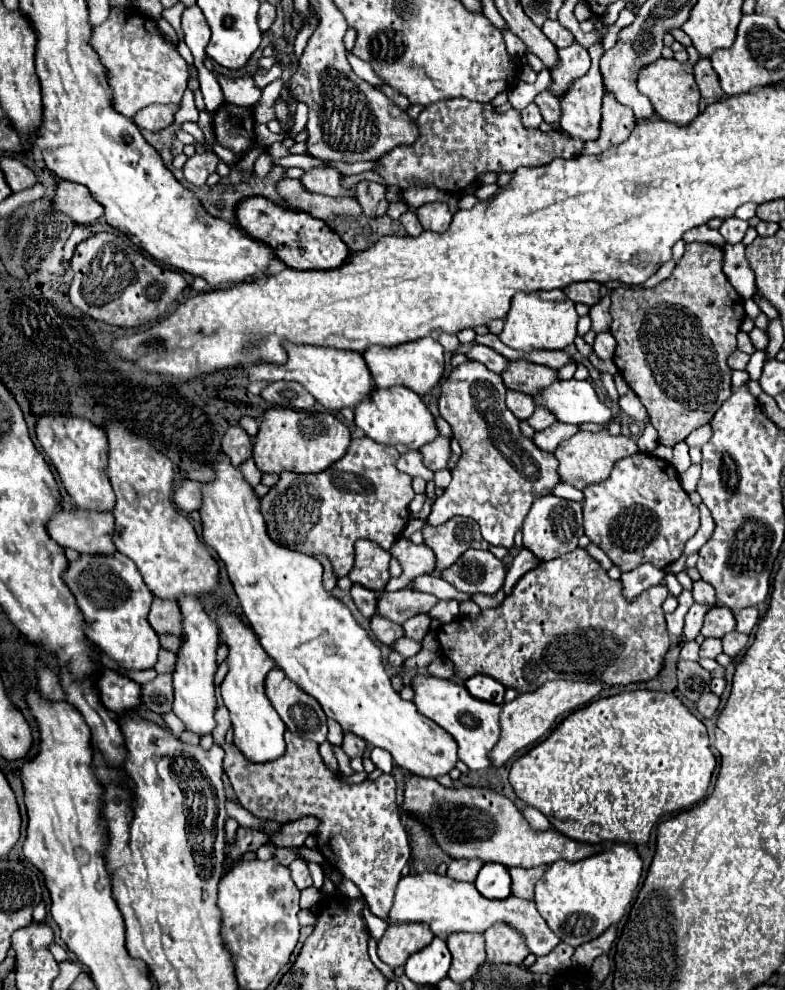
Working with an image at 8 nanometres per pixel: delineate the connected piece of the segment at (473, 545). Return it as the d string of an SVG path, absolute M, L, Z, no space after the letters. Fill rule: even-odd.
M453 517L437 527L423 523L421 533L423 543L435 553L435 569L429 573L431 577L441 577L443 569L451 567L467 549L489 549L479 533L479 525L467 517Z

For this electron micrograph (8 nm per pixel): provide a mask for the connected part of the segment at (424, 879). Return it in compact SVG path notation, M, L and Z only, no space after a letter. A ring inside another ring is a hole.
M429 871L413 873L413 875L409 873L409 875L401 877L401 881L397 883L397 889L395 889L393 907L391 907L387 917L389 917L389 921L387 921L389 925L427 923L429 929L437 937L447 937L449 933L457 933L457 931L483 933L491 925L495 925L499 921L505 921L505 923L513 925L515 929L519 929L525 935L527 947L537 957L547 955L559 943L559 937L543 921L543 917L535 909L533 901L523 901L523 899L517 899L513 895L503 899L503 901L487 899L481 893L477 893L475 883L461 883L461 881L455 881L447 875L429 873Z

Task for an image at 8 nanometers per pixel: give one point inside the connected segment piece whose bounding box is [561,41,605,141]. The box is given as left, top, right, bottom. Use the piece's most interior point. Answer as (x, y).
(581, 106)

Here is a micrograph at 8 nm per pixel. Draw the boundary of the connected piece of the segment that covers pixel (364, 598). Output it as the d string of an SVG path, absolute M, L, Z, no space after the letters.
M355 583L355 585L351 587L351 597L353 597L357 609L359 609L367 619L371 619L371 617L377 613L377 609L375 609L375 605L377 605L377 593L371 593L371 591L365 589L363 585L357 585L357 583Z

